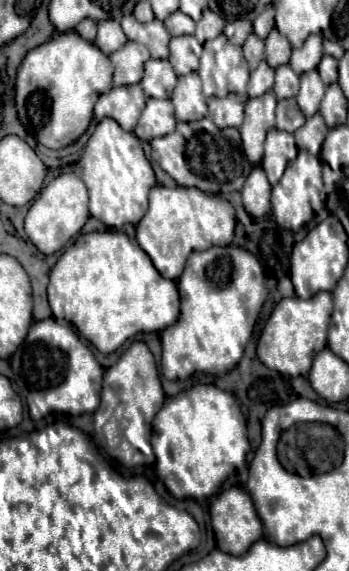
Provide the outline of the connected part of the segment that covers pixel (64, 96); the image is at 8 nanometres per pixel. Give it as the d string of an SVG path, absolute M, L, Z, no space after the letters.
M76 31L56 33L50 41L38 45L36 49L28 51L24 57L18 75L16 75L16 109L18 119L26 127L26 131L44 147L48 149L62 149L72 145L90 125L92 109L100 93L108 93L112 89L112 63L108 55L100 53L94 43L84 41Z

